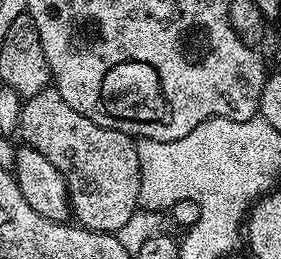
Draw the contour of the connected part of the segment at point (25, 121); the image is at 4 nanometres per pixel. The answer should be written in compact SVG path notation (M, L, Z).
M53 86L22 101L17 132L23 135L26 147L35 148L49 158L67 179L69 212L78 227L115 234L140 207L135 140L121 130L97 126L85 114L77 114Z

